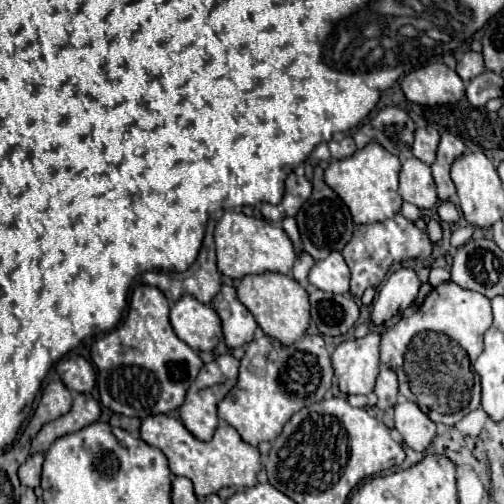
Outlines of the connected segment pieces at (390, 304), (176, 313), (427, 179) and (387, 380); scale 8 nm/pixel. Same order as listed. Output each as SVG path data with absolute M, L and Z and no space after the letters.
M401 268L393 272L381 286L371 308L371 322L381 328L393 316L403 314L415 300L421 282L411 268Z
M183 296L171 308L175 334L195 352L211 352L221 340L221 322L215 310L193 296Z
M407 158L399 172L399 194L405 202L415 204L421 210L433 208L437 204L437 192L431 168L417 158Z
M381 368L377 384L375 384L375 394L379 398L377 406L381 410L393 408L397 404L397 400L399 400L399 386L397 386L397 376L395 376L393 370Z

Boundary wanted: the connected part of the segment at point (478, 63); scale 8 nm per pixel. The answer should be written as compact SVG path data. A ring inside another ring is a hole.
M467 52L461 62L457 64L457 74L461 76L461 80L467 84L471 78L475 78L477 74L483 74L485 66L483 66L483 56L477 52Z

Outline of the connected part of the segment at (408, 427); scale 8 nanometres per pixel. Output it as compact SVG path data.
M401 400L395 406L393 420L397 420L397 430L401 432L403 442L415 452L425 452L437 436L437 426L409 400Z

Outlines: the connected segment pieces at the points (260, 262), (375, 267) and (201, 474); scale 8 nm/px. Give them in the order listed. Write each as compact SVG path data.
M225 212L215 226L215 248L217 248L217 268L223 276L239 280L245 274L277 272L289 274L297 258L293 244L281 226L267 220L251 218L241 212Z
M395 214L389 220L377 222L377 224L365 224L355 226L353 238L343 248L343 258L351 270L351 296L361 298L361 294L367 288L377 288L385 278L393 264L407 262L407 260L423 260L427 262L431 258L433 246L429 242L429 236L425 230L419 230L413 222L405 220L401 214Z
M155 414L149 416L141 422L141 438L159 450L169 460L169 468L175 476L185 476L193 482L195 494L197 496L207 496L215 494L225 486L235 486L235 488L245 488L245 486L255 486L255 474L259 470L259 452L251 444L245 444L235 428L229 424L221 424L213 438L209 442L197 440L179 418L167 416L167 414Z

